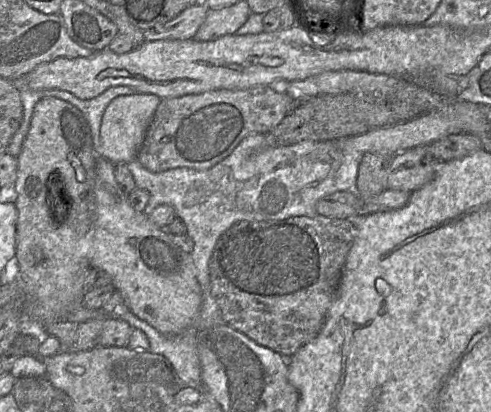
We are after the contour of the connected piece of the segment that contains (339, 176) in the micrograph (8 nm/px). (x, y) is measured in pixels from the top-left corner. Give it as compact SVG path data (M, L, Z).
M253 133L245 136L227 157L206 170L182 167L154 172L143 167L136 158L129 161L127 166L136 187L148 191L155 207L162 204L173 207L194 242L190 253L202 289L200 311L189 329L172 336L162 334L125 305L116 306L112 312L104 312L83 307L81 298L65 310L62 320L77 324L93 319L124 320L145 333L149 340L148 350L164 356L182 381L201 382L196 333L204 328L226 325L209 285L209 260L219 237L233 224L243 220L282 220L318 215L316 204L321 198L335 192L354 191L361 159L360 153L344 153L335 140L305 140L293 145L265 148L265 134Z

